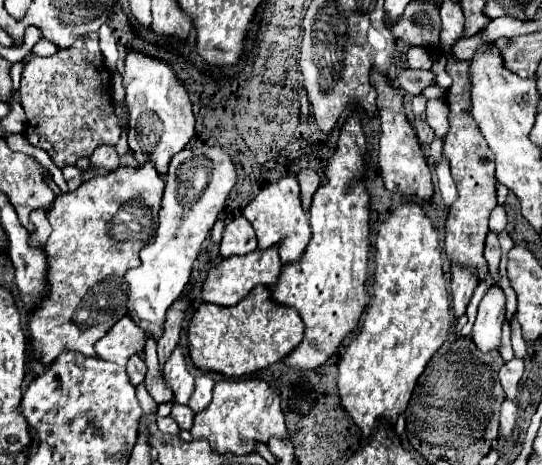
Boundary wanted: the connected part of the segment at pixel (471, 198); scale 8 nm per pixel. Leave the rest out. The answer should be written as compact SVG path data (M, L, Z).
M453 49L443 53L447 59L447 73L453 83L445 93L445 101L449 105L449 133L445 135L443 155L449 159L451 175L455 179L459 197L451 205L445 225L445 251L453 263L465 267L477 267L479 279L485 277L487 265L483 257L483 245L487 235L487 221L491 209L497 205L495 193L495 163L491 161L491 151L477 129L477 123L471 117L471 97L469 97L469 61L453 61Z

